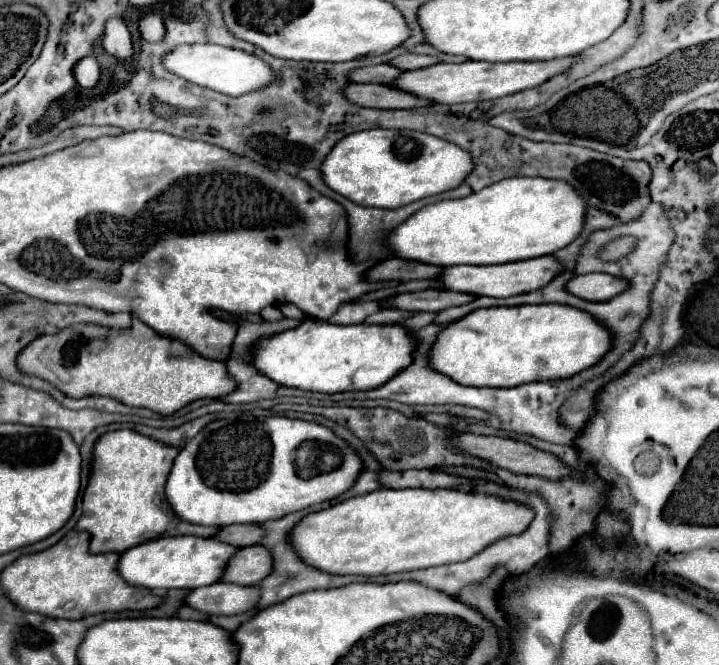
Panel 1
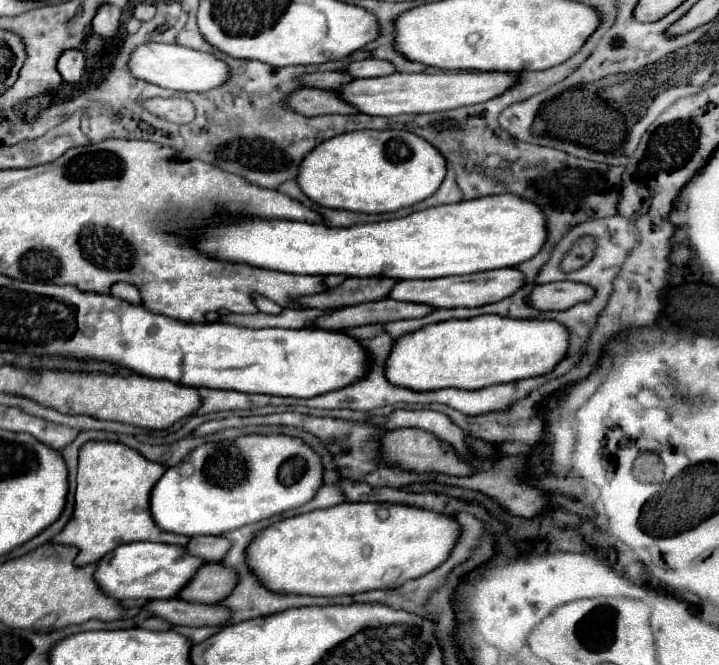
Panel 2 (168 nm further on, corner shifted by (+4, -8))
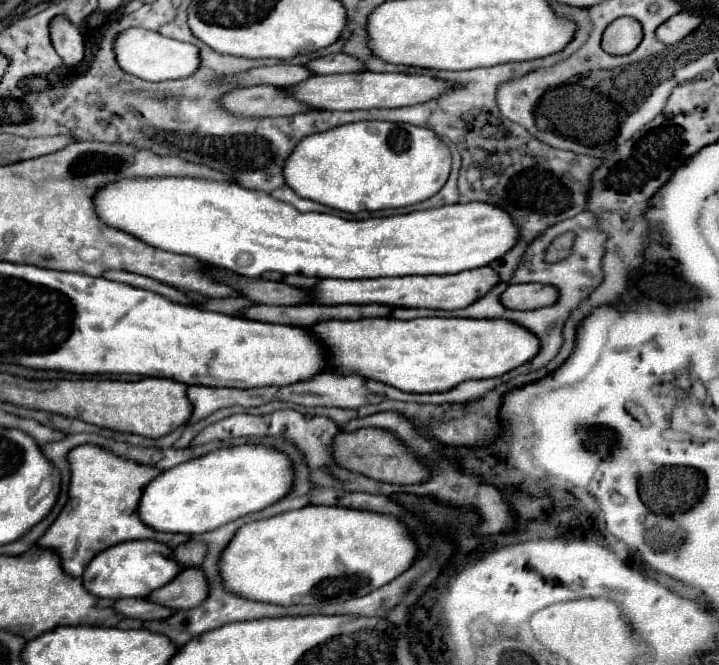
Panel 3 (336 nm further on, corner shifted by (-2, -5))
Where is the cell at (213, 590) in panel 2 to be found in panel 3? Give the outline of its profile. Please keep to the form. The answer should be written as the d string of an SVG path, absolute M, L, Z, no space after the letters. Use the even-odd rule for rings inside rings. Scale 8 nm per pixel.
M188 567L182 569L178 577L174 577L170 583L154 591L148 597L148 601L154 601L172 611L180 611L180 609L198 607L206 599L206 593L208 593L208 585L204 573L196 567Z

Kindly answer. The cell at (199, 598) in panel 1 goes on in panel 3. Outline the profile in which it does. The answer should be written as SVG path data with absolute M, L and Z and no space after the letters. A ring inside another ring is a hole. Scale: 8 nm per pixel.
M118 599L112 609L124 617L140 619L140 621L150 621L150 619L166 619L172 615L170 609L160 607L156 603L150 603L146 599Z

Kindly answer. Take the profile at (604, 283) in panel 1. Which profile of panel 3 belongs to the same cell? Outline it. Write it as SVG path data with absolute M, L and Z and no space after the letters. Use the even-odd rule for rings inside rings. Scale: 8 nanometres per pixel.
M524 283L524 285L508 285L500 295L500 301L506 309L540 309L552 305L558 299L558 289L540 283Z

